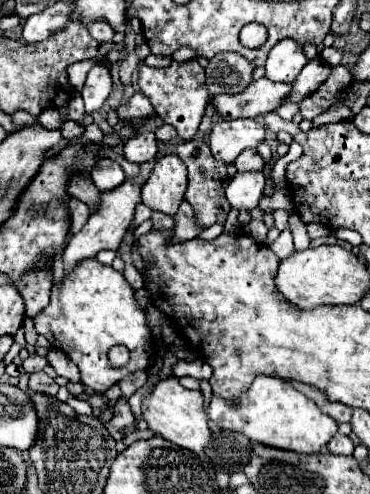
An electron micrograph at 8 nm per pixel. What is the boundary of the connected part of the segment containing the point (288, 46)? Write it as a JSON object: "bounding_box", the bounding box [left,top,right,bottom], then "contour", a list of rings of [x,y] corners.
{"bounding_box":[266,40,306,82],"contour":[[[280,40],[268,54],[266,60],[266,78],[272,82],[294,82],[300,70],[306,66],[306,56],[302,46],[294,40]]]}

